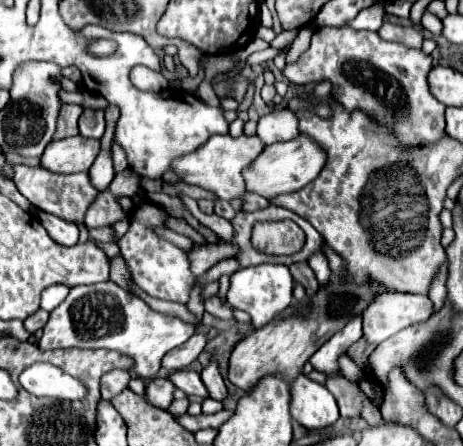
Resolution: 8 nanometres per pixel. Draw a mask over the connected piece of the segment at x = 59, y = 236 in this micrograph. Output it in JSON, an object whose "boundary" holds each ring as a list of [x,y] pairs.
{"boundary":[[[38,212],[38,218],[42,222],[42,226],[46,228],[46,232],[62,246],[74,246],[79,240],[79,229],[76,224],[46,214],[46,212]]]}

